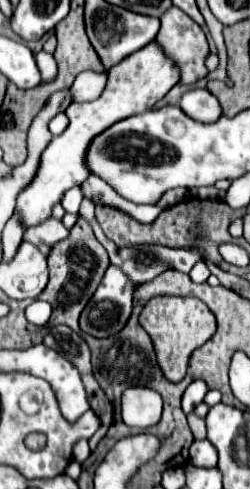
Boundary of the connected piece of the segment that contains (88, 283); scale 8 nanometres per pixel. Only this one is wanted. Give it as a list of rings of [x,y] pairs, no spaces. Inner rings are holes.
[[[80,218],[76,226],[70,230],[70,236],[64,242],[58,242],[50,256],[48,256],[48,268],[50,268],[50,282],[46,290],[40,294],[40,300],[48,300],[54,306],[52,322],[50,326],[66,324],[74,332],[80,332],[78,318],[88,300],[92,298],[92,292],[102,282],[102,274],[108,270],[108,254],[104,246],[96,240],[90,224]]]

